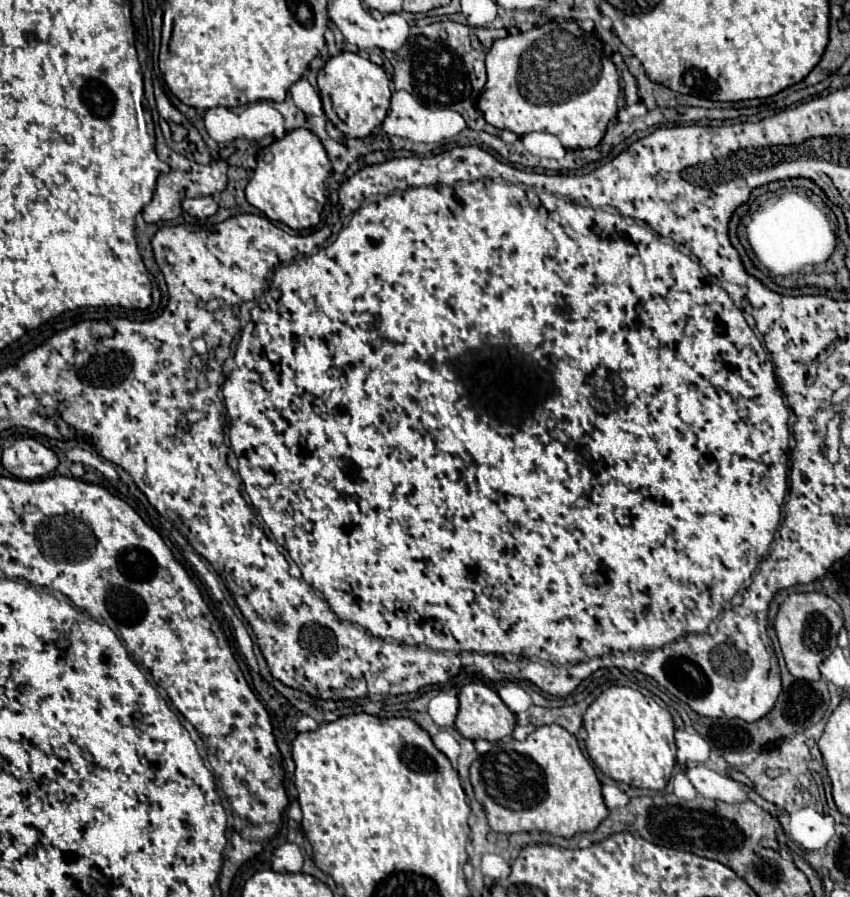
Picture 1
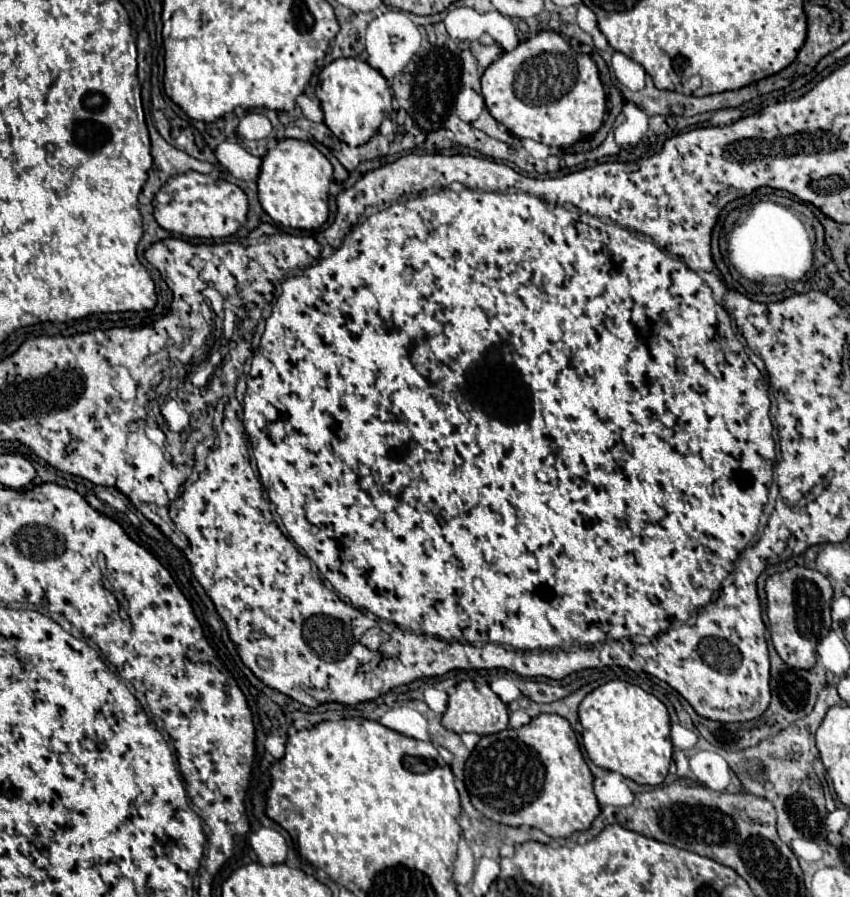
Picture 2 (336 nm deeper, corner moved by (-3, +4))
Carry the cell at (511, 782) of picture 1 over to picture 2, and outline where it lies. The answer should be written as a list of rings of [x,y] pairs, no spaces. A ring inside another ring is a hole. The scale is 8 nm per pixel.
[[[543,713],[521,729],[505,729],[495,735],[485,735],[473,749],[465,763],[465,787],[471,795],[471,803],[491,821],[521,827],[529,825],[541,829],[549,837],[569,837],[575,831],[591,827],[595,817],[601,813],[597,797],[593,793],[593,775],[583,759],[575,731],[569,721],[561,715]]]

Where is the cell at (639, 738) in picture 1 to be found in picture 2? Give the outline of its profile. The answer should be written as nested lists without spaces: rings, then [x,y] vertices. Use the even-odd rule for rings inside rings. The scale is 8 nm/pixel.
[[[609,681],[591,691],[579,705],[583,745],[589,759],[641,785],[661,785],[669,773],[673,743],[667,707],[651,693],[627,681]]]

